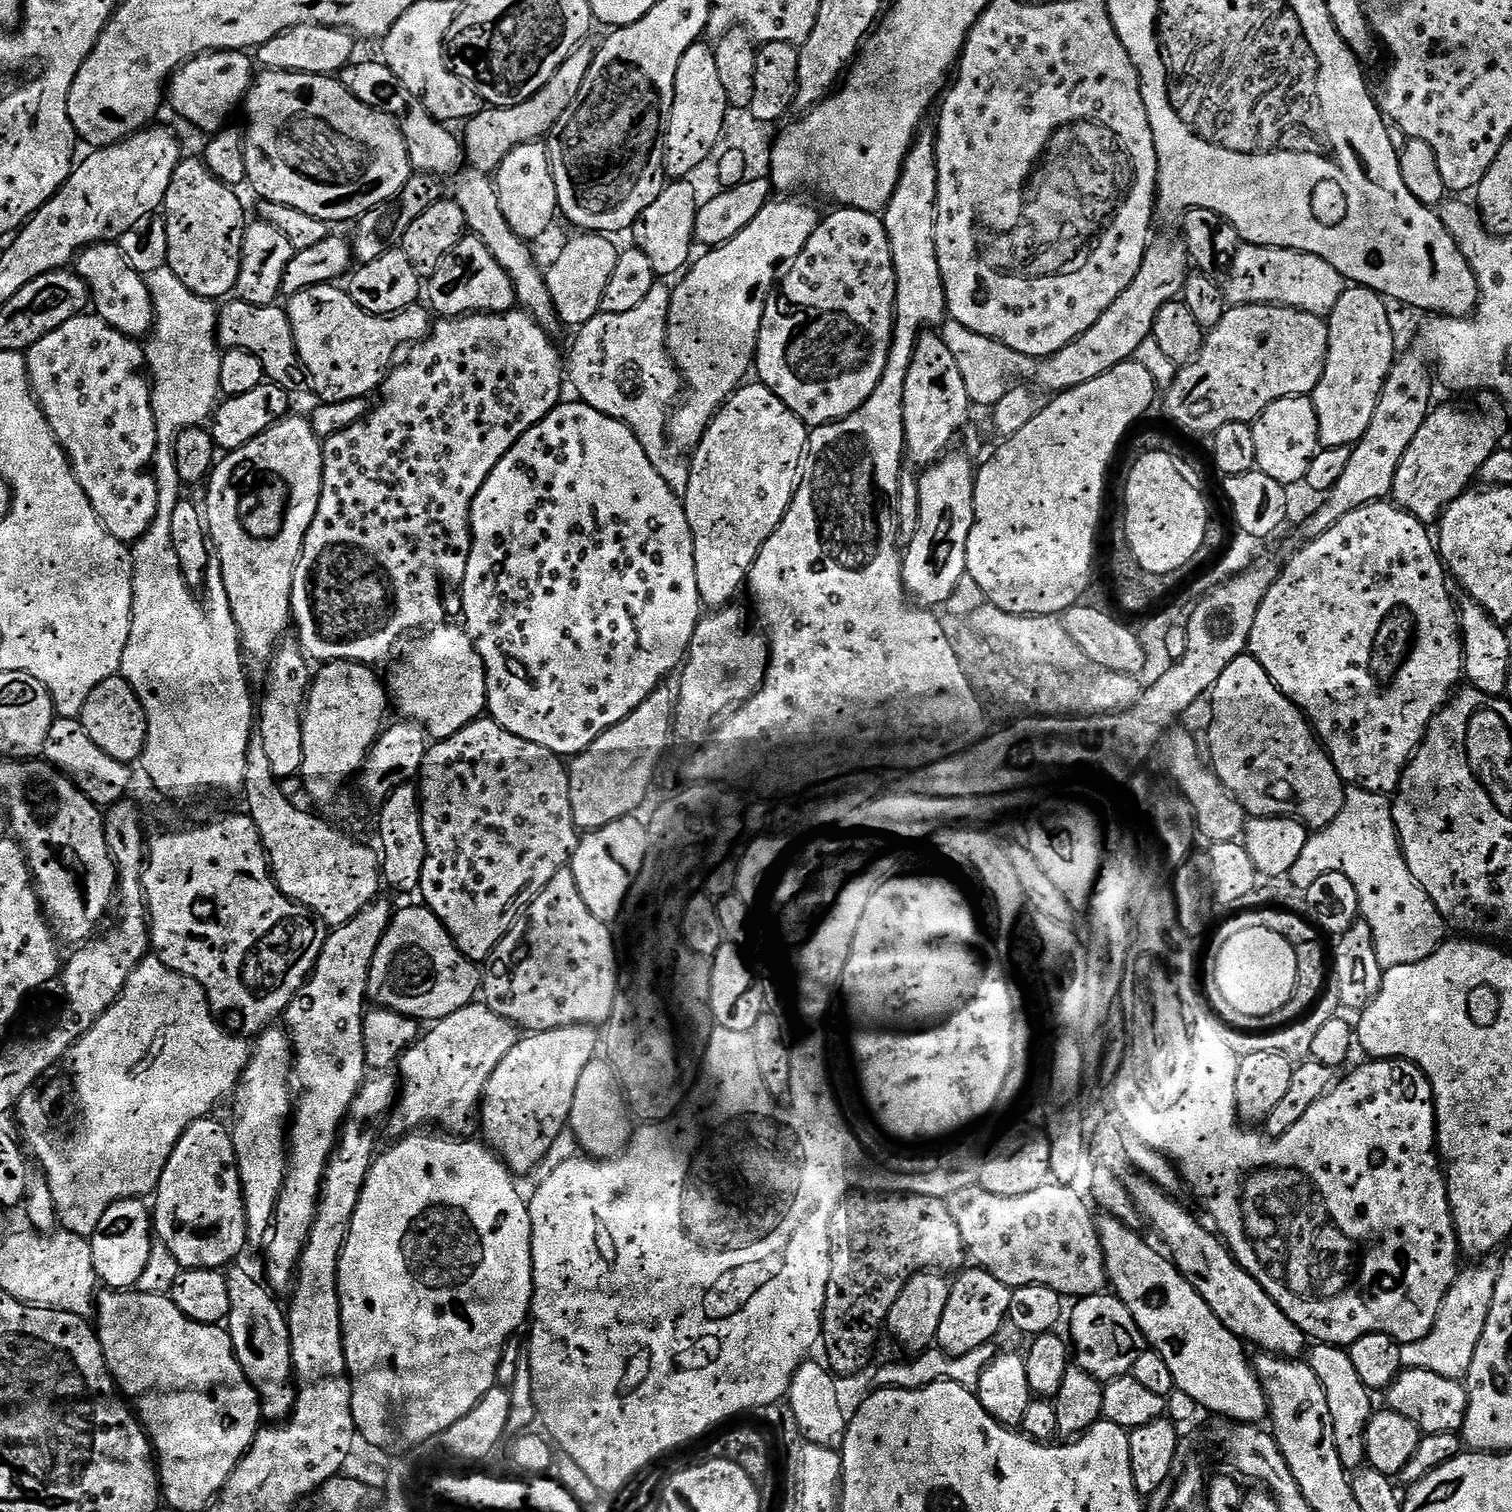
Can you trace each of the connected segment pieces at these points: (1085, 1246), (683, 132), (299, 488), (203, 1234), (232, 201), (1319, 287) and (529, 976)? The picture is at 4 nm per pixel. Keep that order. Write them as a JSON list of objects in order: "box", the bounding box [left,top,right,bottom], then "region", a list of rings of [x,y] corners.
[{"box":[946,1182,1109,1298],"region":[[[1049,1182],[1043,1188],[1021,1196],[990,1194],[979,1183],[954,1190],[946,1197],[946,1203],[962,1234],[967,1259],[975,1267],[985,1268],[998,1282],[1007,1288],[1022,1286],[1050,1286],[1065,1298],[1099,1296],[1109,1287],[1108,1270],[1104,1261],[1104,1250],[1096,1229],[1097,1217],[1092,1217],[1088,1204],[1076,1193],[1077,1189],[1059,1182]]]},{"box":[664,42,730,178],"region":[[[697,42],[682,54],[674,90],[674,102],[664,129],[664,170],[669,177],[688,178],[695,168],[713,159],[716,143],[721,143],[724,135],[723,120],[730,107],[726,90],[722,90],[722,78],[718,78],[718,62],[714,62],[714,51],[709,45],[707,48],[704,42]]]},{"box":[202,414,324,665],"region":[[[289,414],[272,424],[258,438],[227,453],[213,467],[206,481],[208,497],[202,500],[206,513],[208,539],[214,549],[214,560],[222,572],[226,595],[233,610],[240,635],[240,650],[249,661],[267,665],[285,639],[284,631],[292,624],[292,587],[294,570],[306,542],[306,534],[318,514],[322,494],[324,449],[322,440],[312,429],[311,419]]]},{"box":[154,1118,248,1270],"region":[[[205,1118],[196,1120],[182,1134],[182,1138],[178,1138],[177,1145],[174,1146],[173,1153],[170,1154],[169,1162],[162,1171],[161,1181],[158,1182],[154,1193],[156,1200],[156,1208],[154,1204],[154,1232],[158,1237],[159,1243],[166,1246],[166,1250],[170,1250],[170,1254],[174,1254],[174,1258],[178,1258],[181,1269],[185,1268],[214,1268],[224,1270],[229,1267],[240,1256],[240,1251],[246,1248],[248,1244],[248,1227],[246,1226],[246,1210],[244,1209],[244,1195],[242,1194],[242,1186],[240,1185],[240,1175],[238,1174],[238,1162],[236,1161],[236,1151],[234,1150],[234,1142],[229,1125],[226,1123],[219,1124],[216,1118]]]},{"box":[162,159,244,302],"region":[[[181,159],[174,170],[174,178],[170,178],[170,190],[166,190],[166,198],[162,215],[166,222],[168,235],[168,262],[166,267],[174,270],[194,294],[213,302],[219,301],[219,296],[228,298],[235,293],[238,274],[240,273],[240,259],[244,245],[244,204],[236,197],[237,189],[230,184],[222,183],[204,164],[203,159]]]},{"box":[1223,243,1348,317],"region":[[[1245,243],[1236,252],[1226,279],[1228,284],[1223,285],[1224,299],[1229,305],[1281,304],[1323,317],[1332,312],[1335,303],[1348,287],[1344,276],[1330,262],[1317,255],[1289,248],[1260,247]]]},{"box":[482,867,620,1032],"region":[[[571,867],[559,868],[541,892],[531,897],[524,925],[513,923],[482,964],[482,1000],[494,1014],[506,1018],[517,1029],[545,1032],[575,1024],[603,1025],[614,1006],[620,983],[618,944],[612,941],[612,928],[602,923],[582,902]]]}]

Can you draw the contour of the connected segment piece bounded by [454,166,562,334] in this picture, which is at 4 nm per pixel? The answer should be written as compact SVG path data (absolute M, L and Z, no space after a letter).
M471 166L465 169L456 180L454 198L458 206L462 206L462 214L466 214L468 232L483 241L506 270L506 274L510 274L510 282L516 291L517 305L529 316L533 316L549 334L556 334L556 331L561 331L562 325L554 310L554 298L550 298L548 293L544 272L536 264L529 241L518 238L518 234L510 230L510 222L506 222L506 217L502 215L502 206L498 202L493 177Z

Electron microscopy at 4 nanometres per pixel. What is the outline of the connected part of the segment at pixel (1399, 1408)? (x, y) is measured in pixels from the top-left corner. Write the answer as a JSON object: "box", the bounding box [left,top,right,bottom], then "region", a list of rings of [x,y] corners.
{"box":[1386,1368,1468,1435],"region":[[[1404,1368],[1394,1383],[1386,1389],[1387,1407],[1393,1412],[1410,1418],[1423,1435],[1459,1433],[1466,1422],[1468,1390],[1461,1381],[1442,1378],[1430,1370]]]}

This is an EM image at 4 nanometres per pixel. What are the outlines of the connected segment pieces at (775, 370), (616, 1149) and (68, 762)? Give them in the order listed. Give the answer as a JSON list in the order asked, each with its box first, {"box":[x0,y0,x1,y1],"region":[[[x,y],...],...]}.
[{"box":[754,206,896,429],"region":[[[840,206],[832,211],[836,212],[830,213],[829,216],[827,213],[821,219],[820,225],[814,230],[814,234],[810,234],[810,242],[806,242],[806,246],[802,246],[802,254],[798,254],[798,258],[794,258],[792,263],[787,265],[786,271],[779,281],[778,290],[773,290],[768,296],[766,310],[762,314],[762,326],[758,334],[754,361],[755,375],[760,375],[757,376],[759,383],[765,384],[771,392],[778,394],[778,398],[782,398],[782,402],[786,402],[786,406],[790,406],[790,410],[794,410],[794,414],[798,414],[800,421],[807,424],[809,429],[814,429],[854,414],[854,410],[858,410],[868,401],[870,394],[874,394],[874,390],[886,370],[886,362],[890,358],[892,327],[896,321],[894,258],[890,254],[890,242],[888,241],[883,219],[877,213],[863,212],[857,208]]]},{"box":[568,1058,631,1162],"region":[[[593,1058],[583,1067],[581,1077],[575,1087],[571,1100],[571,1112],[568,1115],[569,1131],[575,1137],[579,1151],[583,1155],[599,1162],[610,1160],[620,1155],[631,1140],[631,1117],[626,1115],[626,1106],[617,1094],[608,1064],[602,1058]]]},{"box":[42,716,133,806],"region":[[[57,716],[50,726],[50,734],[46,734],[42,756],[61,774],[70,776],[95,804],[111,806],[129,795],[128,787],[132,784],[133,769],[110,758],[110,754],[106,754],[102,746],[94,743],[94,738],[90,738],[90,734],[86,734],[79,719],[71,720]]]}]

